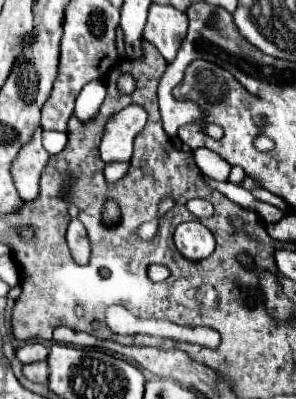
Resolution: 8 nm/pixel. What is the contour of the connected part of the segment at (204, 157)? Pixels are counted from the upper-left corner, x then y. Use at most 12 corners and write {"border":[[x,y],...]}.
{"border":[[207,148],[193,152],[201,172],[227,182],[231,166]]}

